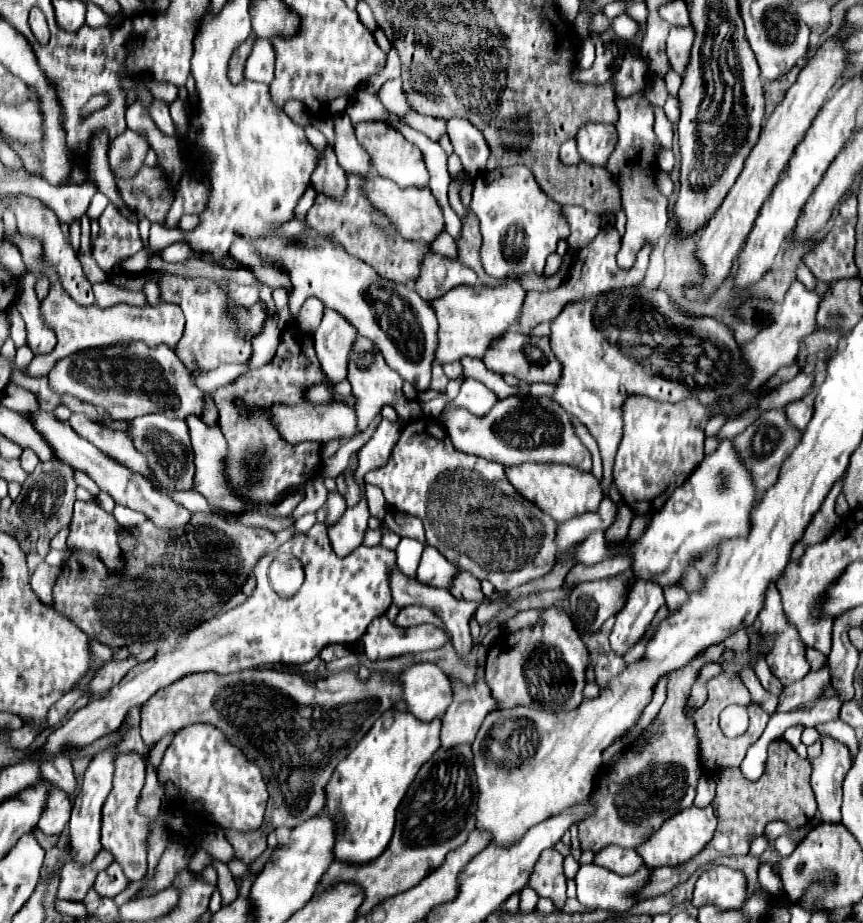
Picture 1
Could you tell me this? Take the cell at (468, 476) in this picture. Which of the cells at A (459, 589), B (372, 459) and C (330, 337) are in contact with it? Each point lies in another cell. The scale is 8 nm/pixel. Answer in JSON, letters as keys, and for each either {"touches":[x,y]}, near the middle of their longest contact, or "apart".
{"A":{"touches":[471,574]},"B":{"touches":[388,456]},"C":"apart"}

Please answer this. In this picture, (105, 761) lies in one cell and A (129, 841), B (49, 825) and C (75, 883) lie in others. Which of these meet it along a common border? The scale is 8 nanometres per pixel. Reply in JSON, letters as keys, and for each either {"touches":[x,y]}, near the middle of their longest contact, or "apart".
{"A":{"touches":[104,802]},"B":{"touches":[70,813]},"C":{"touches":[87,863]}}

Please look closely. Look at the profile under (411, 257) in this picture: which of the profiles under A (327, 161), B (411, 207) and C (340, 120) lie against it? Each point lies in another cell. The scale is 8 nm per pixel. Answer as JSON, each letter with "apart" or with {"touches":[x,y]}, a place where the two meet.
{"A":{"touches":[334,195]},"B":{"touches":[389,220]},"C":{"touches":[357,173]}}

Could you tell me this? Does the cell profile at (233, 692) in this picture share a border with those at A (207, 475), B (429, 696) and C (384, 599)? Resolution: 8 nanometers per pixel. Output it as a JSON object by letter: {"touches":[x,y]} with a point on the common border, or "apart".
{"A":"apart","B":{"touches":[400,686]},"C":{"touches":[199,672]}}

